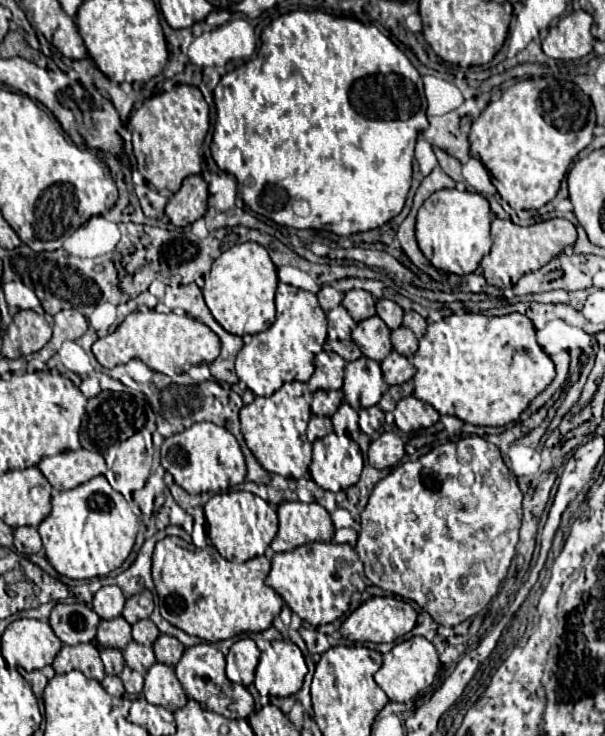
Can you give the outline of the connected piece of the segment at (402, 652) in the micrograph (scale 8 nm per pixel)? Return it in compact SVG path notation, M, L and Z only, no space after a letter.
M412 636L400 644L396 644L388 654L384 654L384 662L380 670L374 674L376 684L386 692L392 702L410 702L420 690L428 688L440 668L436 648L424 636Z

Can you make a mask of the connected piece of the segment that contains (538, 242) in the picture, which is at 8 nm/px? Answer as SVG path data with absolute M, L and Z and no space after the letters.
M552 218L540 224L532 226L516 226L510 220L492 220L492 250L482 260L484 278L488 284L496 288L510 288L514 286L524 274L540 270L544 264L548 264L554 256L558 256L566 246L572 246L576 242L576 228L572 222L564 218Z

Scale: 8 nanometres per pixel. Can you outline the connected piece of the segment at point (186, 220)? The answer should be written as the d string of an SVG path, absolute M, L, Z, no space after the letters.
M188 176L182 188L168 200L166 216L174 226L188 226L202 218L208 208L208 184L202 176Z

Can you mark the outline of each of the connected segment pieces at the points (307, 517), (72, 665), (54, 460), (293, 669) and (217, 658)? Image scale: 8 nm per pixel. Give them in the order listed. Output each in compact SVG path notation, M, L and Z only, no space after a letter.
M282 502L278 518L280 528L270 544L274 552L288 552L308 542L330 542L336 532L330 514L316 502Z
M78 644L78 646L64 646L52 668L56 674L66 674L70 670L80 670L86 678L94 678L98 682L104 680L106 672L98 654L98 648L94 644Z
M84 448L44 458L38 468L58 492L76 488L94 476L106 474L104 458L98 452L88 452Z
M274 640L256 666L254 686L260 696L292 696L302 688L308 668L300 648L290 640Z
M198 644L184 652L180 662L174 666L176 676L188 698L196 700L202 708L218 712L226 718L246 718L254 710L254 698L246 686L234 684L224 674L224 654L212 644Z

